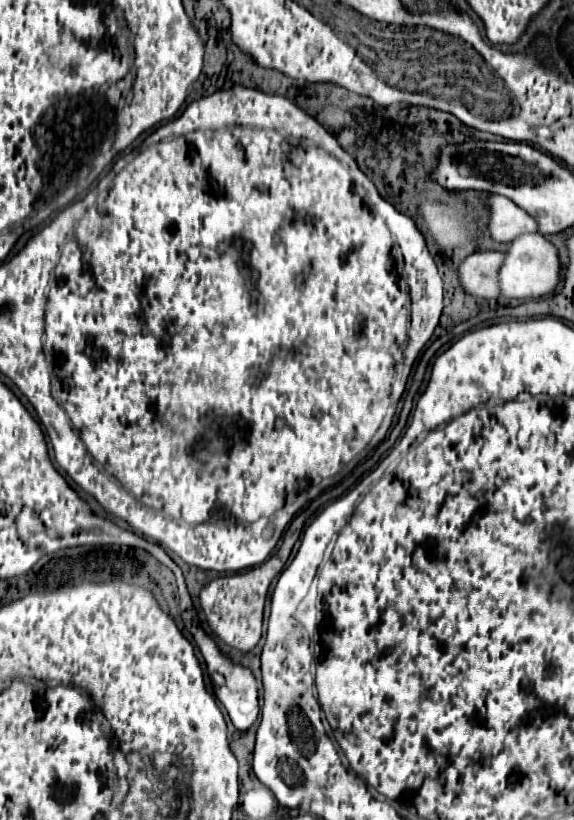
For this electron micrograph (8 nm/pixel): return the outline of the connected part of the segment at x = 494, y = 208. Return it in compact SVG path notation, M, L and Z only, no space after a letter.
M503 195L485 197L485 205L489 207L489 235L493 241L509 243L517 235L527 231L537 231L537 223L523 209L519 209L511 199Z

